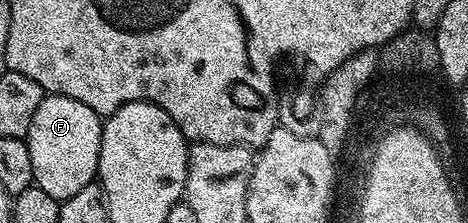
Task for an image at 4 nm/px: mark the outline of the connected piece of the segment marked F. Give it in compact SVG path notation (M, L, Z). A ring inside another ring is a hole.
M45 95L38 110L34 110L34 122L30 122L26 137L35 187L46 190L50 198L63 202L78 194L82 186L93 183L98 176L103 129L101 116L90 110L90 106L74 102L74 98Z

